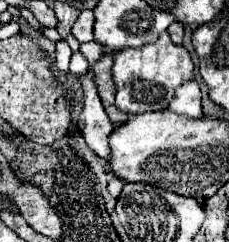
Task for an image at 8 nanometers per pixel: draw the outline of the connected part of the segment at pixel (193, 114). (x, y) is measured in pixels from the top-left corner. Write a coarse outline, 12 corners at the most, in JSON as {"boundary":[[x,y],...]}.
{"boundary":[[188,80],[168,106],[176,114],[200,118],[200,86]]}

